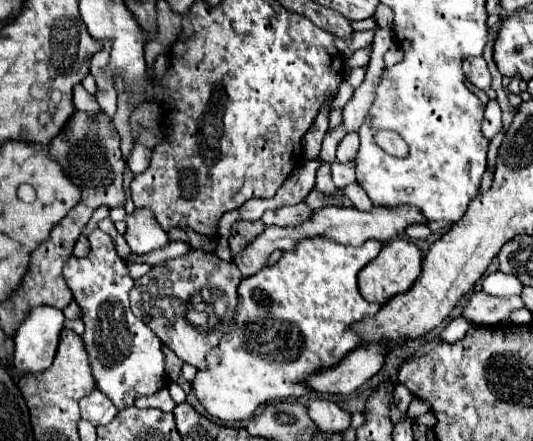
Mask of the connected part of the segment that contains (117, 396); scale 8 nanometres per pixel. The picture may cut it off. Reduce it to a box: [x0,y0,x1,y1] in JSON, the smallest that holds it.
[62,228,166,410]

